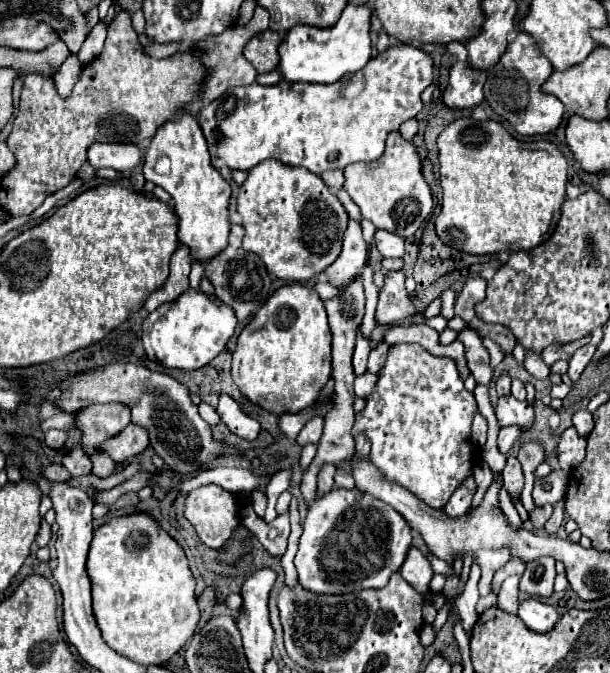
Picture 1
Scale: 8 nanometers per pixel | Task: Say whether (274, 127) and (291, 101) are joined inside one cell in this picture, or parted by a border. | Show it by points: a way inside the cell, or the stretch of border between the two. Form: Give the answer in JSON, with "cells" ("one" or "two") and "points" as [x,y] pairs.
{"cells":"one","points":[[285,121]]}

